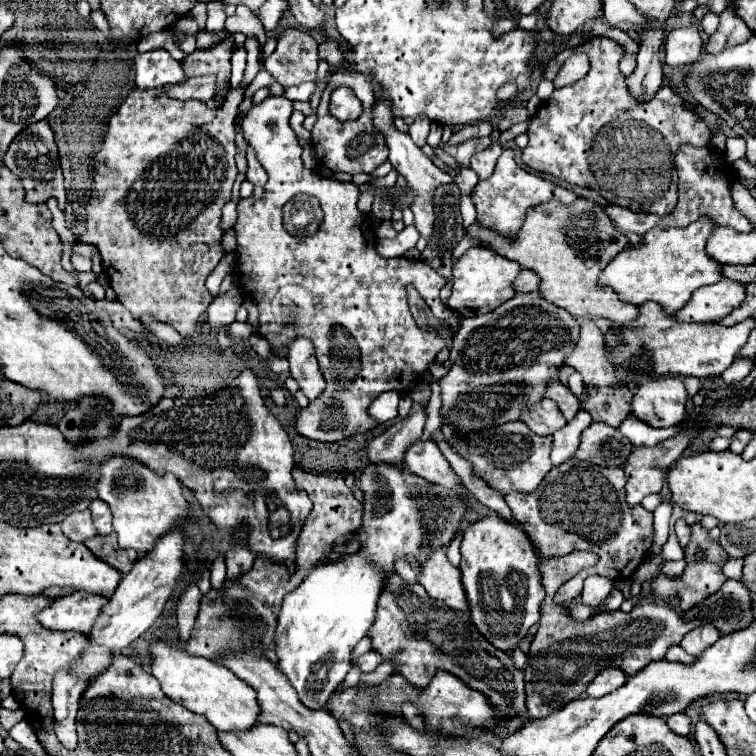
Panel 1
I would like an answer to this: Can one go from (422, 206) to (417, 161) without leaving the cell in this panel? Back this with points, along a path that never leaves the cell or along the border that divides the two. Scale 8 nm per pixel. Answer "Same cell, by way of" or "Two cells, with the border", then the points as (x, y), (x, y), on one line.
Same cell, by way of (422, 200)

